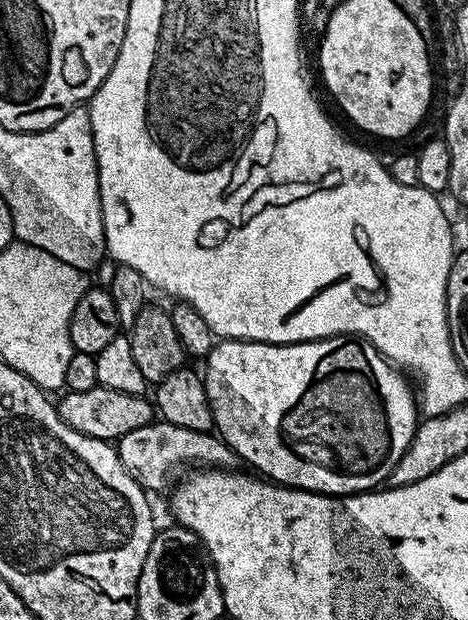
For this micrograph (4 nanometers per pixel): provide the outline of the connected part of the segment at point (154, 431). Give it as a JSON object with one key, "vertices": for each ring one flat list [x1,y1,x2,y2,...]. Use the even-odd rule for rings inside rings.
{"vertices":[[151,422,140,426,140,430,128,430,128,434,118,439,116,447,124,470,128,470,134,481,150,494,162,492,166,487,169,489,170,479,181,464,194,464,190,466,202,470,234,470,240,464,238,455,213,431,184,430,184,426,172,426,165,422]]}

